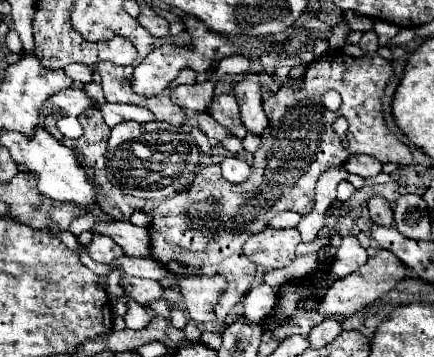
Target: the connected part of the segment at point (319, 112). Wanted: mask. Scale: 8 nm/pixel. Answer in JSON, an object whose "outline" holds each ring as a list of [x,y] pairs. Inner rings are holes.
{"outline":[[[328,50],[322,58],[314,58],[308,64],[300,88],[282,86],[264,100],[270,124],[262,134],[262,146],[256,152],[252,174],[246,182],[226,182],[220,166],[212,164],[196,174],[190,190],[178,192],[150,212],[152,254],[168,272],[176,276],[226,276],[230,286],[216,304],[218,322],[224,322],[228,310],[242,300],[258,272],[256,264],[242,254],[242,244],[248,236],[262,232],[268,220],[280,212],[294,210],[306,216],[314,208],[314,188],[324,170],[342,166],[354,154],[374,156],[382,164],[398,162],[408,166],[412,162],[410,142],[392,132],[382,114],[382,96],[392,74],[391,62],[377,53],[350,58],[344,50]],[[328,90],[336,90],[342,96],[342,106],[336,112],[330,112],[322,104],[322,96]],[[338,116],[348,120],[346,148],[332,130]],[[214,212],[218,212],[216,220],[212,218]]]}

